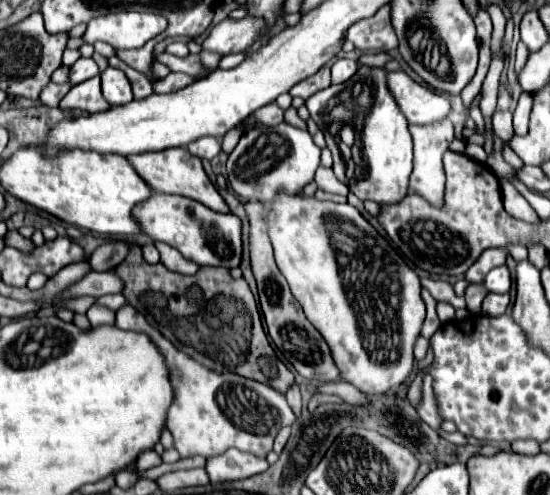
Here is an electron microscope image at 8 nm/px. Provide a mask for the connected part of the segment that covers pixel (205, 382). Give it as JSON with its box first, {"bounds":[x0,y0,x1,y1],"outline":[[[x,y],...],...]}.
{"bounds":[115,304,295,458],"outline":[[[125,304],[117,310],[115,326],[123,330],[149,332],[151,340],[163,352],[175,388],[175,400],[169,408],[167,428],[175,438],[175,450],[181,454],[181,458],[197,454],[211,458],[223,454],[229,448],[265,458],[273,448],[277,432],[283,426],[291,426],[295,422],[293,410],[289,408],[285,396],[281,396],[277,390],[255,380],[245,380],[237,374],[209,372],[209,368],[203,364],[193,362],[183,352],[177,352],[177,348],[173,348],[173,344],[169,344],[169,340],[165,340],[159,332],[153,332],[153,328],[145,324],[145,318],[133,306]]]}

